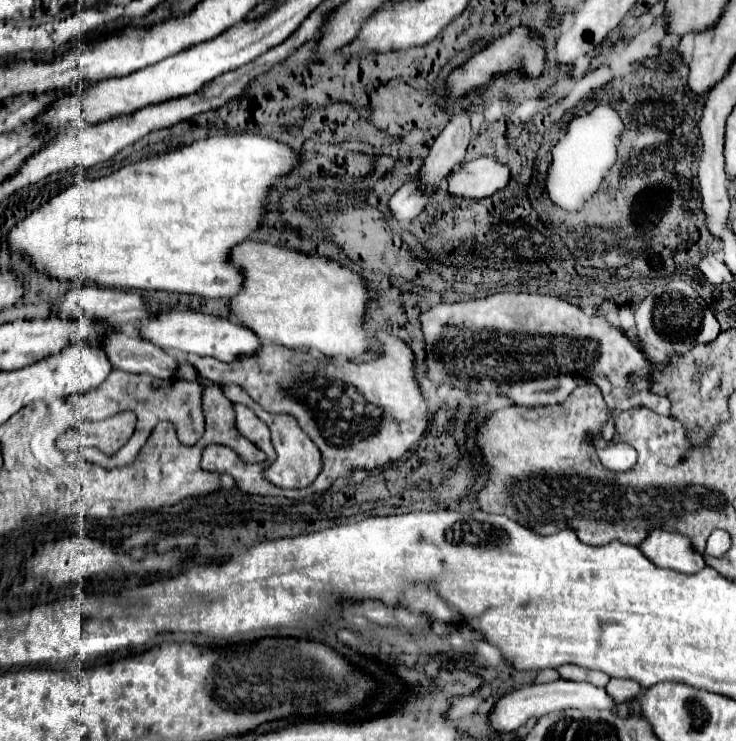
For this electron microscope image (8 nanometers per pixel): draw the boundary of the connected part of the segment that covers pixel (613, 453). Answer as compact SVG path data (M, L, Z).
M625 442L611 443L604 449L597 448L597 455L605 468L616 472L631 469L638 458L636 450Z

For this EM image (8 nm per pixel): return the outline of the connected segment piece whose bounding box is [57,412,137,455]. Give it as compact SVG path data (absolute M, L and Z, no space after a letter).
M121 412L119 416L111 416L101 422L83 422L61 435L57 447L62 451L72 451L81 449L81 446L95 446L112 455L131 438L136 422L133 412Z

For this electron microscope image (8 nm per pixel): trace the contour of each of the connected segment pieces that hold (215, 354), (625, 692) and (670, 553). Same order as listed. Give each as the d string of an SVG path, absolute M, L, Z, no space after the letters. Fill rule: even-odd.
M167 310L159 316L149 318L147 324L137 326L141 338L151 340L155 346L163 348L165 352L181 352L181 354L197 354L197 356L211 356L221 362L235 362L239 358L255 356L261 348L261 342L253 330L243 324L231 322L227 318L215 318L203 312L175 312Z
M611 678L609 684L605 686L605 690L617 698L617 700L627 700L627 698L635 698L641 694L641 686L633 680L619 680L619 678Z
M653 530L641 544L639 550L659 568L669 568L681 574L695 574L707 564L703 554L697 552L691 540L679 532Z

